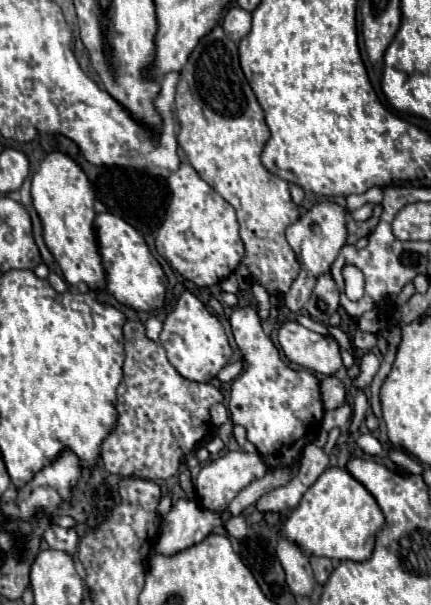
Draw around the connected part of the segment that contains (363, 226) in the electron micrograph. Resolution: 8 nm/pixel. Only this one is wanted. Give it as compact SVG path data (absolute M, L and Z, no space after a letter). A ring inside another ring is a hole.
M375 206L373 218L365 220L365 222L355 222L355 220L347 220L347 244L355 244L361 236L367 236L379 222L379 214L381 214L381 206Z

